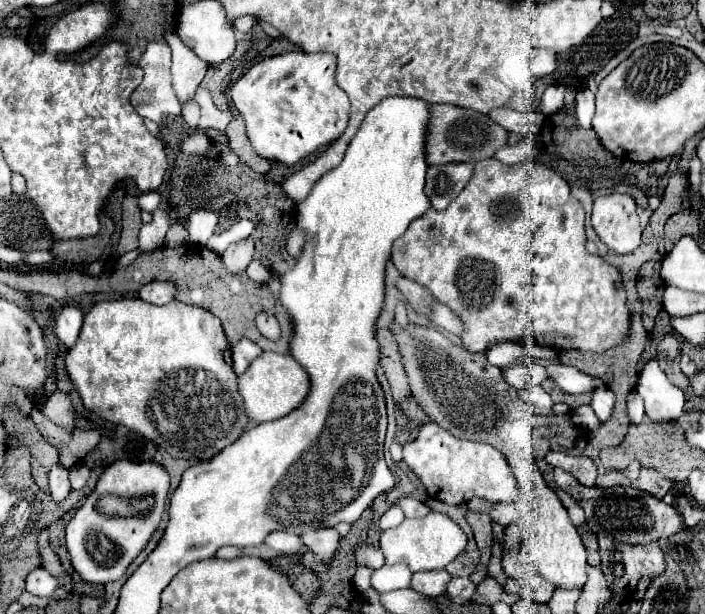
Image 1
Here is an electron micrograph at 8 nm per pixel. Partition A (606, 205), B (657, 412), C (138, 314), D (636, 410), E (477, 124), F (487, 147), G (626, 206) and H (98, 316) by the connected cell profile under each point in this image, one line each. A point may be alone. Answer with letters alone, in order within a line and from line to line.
A G
B
C H
D
E F

